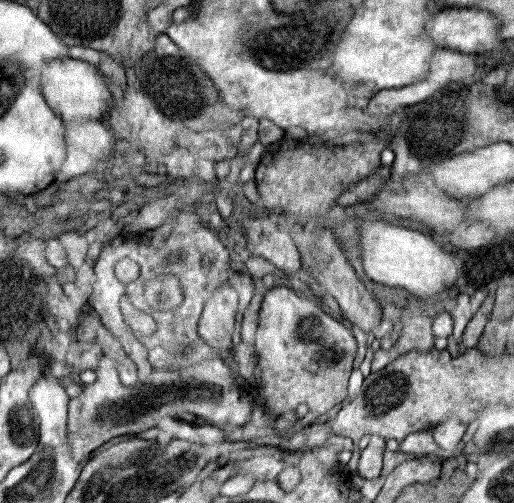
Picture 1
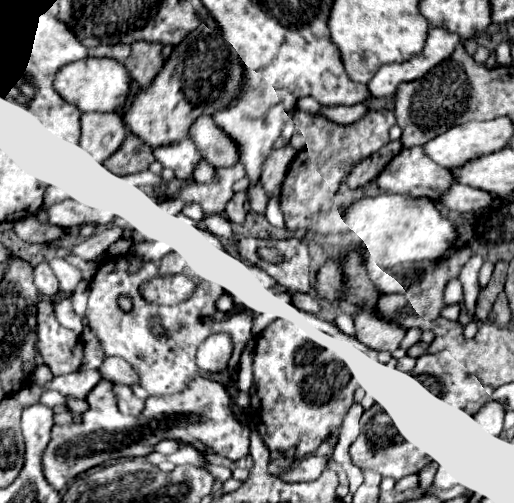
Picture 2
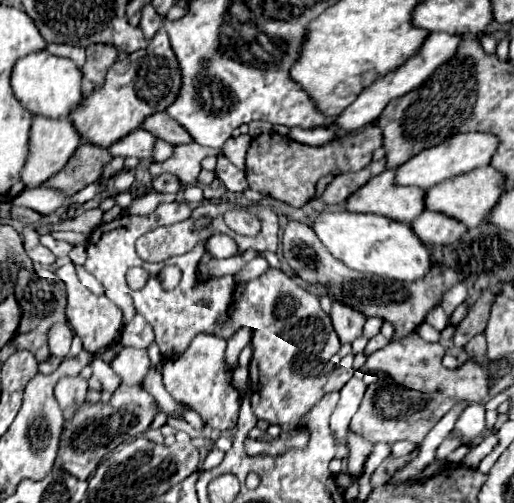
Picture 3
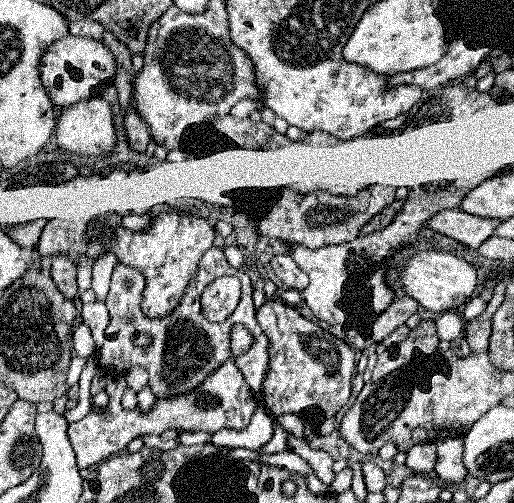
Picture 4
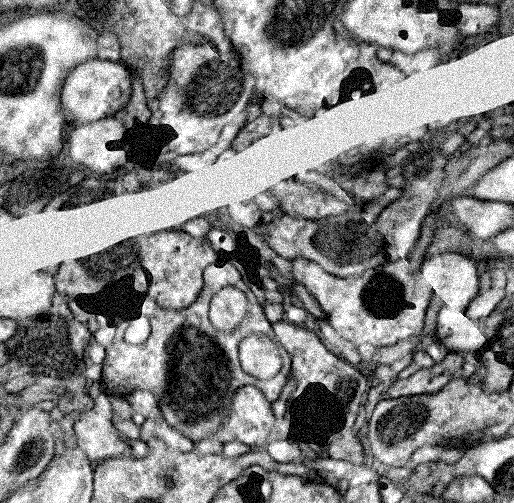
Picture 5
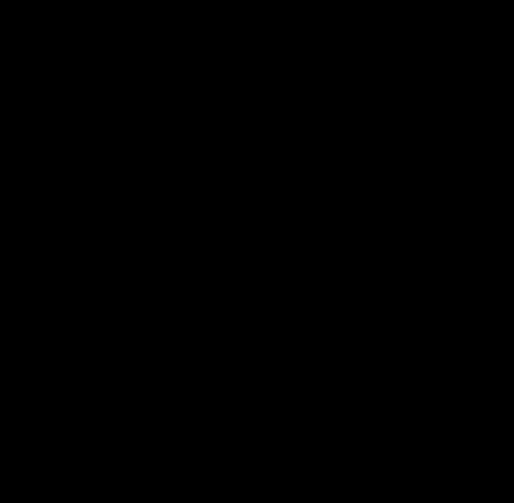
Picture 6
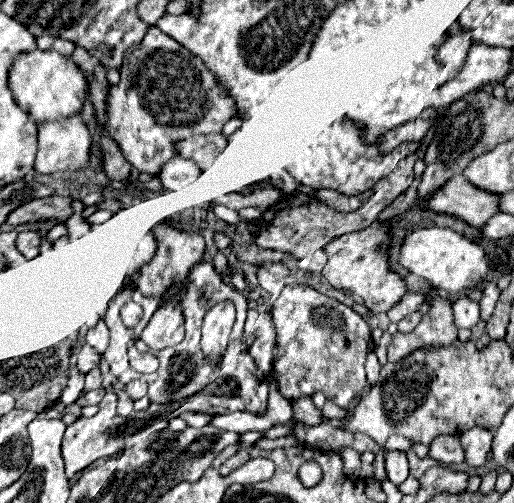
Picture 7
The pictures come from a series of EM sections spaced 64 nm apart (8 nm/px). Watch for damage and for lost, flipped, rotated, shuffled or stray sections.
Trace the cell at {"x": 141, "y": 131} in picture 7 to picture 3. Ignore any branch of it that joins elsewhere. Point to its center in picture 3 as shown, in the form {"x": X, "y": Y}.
{"x": 148, "y": 84}

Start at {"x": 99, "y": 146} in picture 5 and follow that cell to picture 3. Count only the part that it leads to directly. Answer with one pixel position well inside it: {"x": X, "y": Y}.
{"x": 53, "y": 146}

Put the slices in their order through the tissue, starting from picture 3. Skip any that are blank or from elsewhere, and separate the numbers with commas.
3, 2, 1, 7, 4, 5

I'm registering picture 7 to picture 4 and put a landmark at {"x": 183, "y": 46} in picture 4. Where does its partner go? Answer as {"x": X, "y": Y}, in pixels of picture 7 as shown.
{"x": 164, "y": 72}

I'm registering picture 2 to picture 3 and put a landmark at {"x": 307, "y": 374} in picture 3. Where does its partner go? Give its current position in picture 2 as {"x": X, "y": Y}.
{"x": 307, "y": 403}

